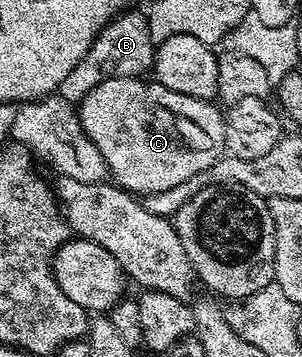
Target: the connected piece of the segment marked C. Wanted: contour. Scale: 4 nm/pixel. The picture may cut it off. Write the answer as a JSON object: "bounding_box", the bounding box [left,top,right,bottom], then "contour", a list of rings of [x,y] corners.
{"bounding_box":[77,77,227,198],"contour":[[[115,77],[101,82],[83,100],[80,100],[77,104],[77,111],[83,132],[93,142],[93,146],[97,146],[97,150],[101,150],[101,158],[105,158],[110,179],[118,187],[122,188],[124,192],[129,192],[136,197],[142,198],[149,194],[173,190],[173,186],[181,186],[181,182],[189,182],[190,180],[202,177],[202,172],[207,172],[210,168],[212,171],[218,165],[219,161],[224,159],[227,146],[225,142],[225,116],[222,111],[218,112],[214,108],[215,106],[212,101],[189,98],[189,94],[177,94],[177,90],[169,90],[165,86],[161,86],[159,83],[152,82],[147,78]]]}

